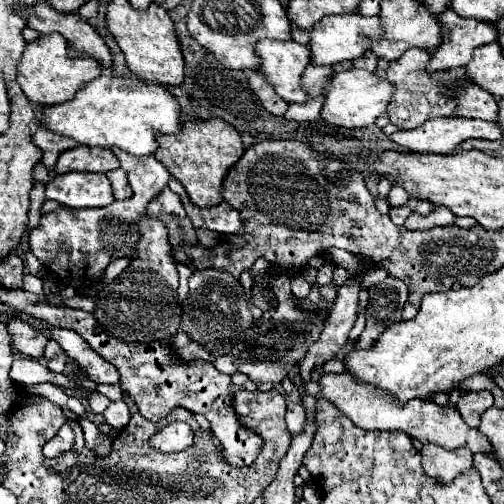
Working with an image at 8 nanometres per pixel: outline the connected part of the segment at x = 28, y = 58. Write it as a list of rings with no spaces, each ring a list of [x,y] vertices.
[[[60,33],[42,35],[36,41],[28,43],[18,65],[20,65],[18,67],[18,85],[22,87],[26,97],[32,103],[46,105],[46,107],[70,101],[86,83],[102,75],[102,69],[104,69],[100,61],[94,61],[94,57],[90,55],[72,57],[70,45]]]

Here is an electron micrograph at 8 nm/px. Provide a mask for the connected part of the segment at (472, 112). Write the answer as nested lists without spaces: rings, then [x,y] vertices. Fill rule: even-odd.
[[[470,85],[460,93],[456,117],[470,117],[470,119],[484,119],[484,121],[496,121],[498,117],[498,99],[492,97],[492,93],[480,89],[478,85]]]

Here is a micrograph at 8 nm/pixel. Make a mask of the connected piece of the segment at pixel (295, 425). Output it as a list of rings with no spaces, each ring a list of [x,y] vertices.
[[[288,403],[288,413],[286,413],[286,425],[292,435],[304,433],[306,425],[306,409],[298,403]]]

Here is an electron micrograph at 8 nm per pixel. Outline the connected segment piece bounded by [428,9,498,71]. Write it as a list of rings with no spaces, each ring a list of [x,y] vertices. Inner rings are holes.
[[[446,9],[438,15],[442,23],[442,45],[432,53],[428,63],[428,71],[466,67],[472,59],[472,53],[480,45],[494,43],[498,39],[498,29],[494,23],[486,23],[480,19],[466,19]]]

